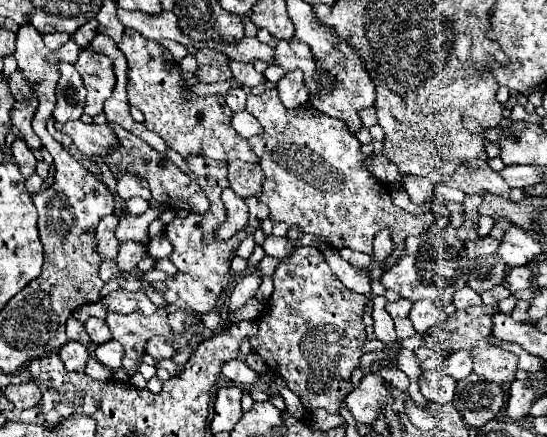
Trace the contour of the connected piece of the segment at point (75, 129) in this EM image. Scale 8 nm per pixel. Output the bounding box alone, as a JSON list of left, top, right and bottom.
[56,119,118,192]

